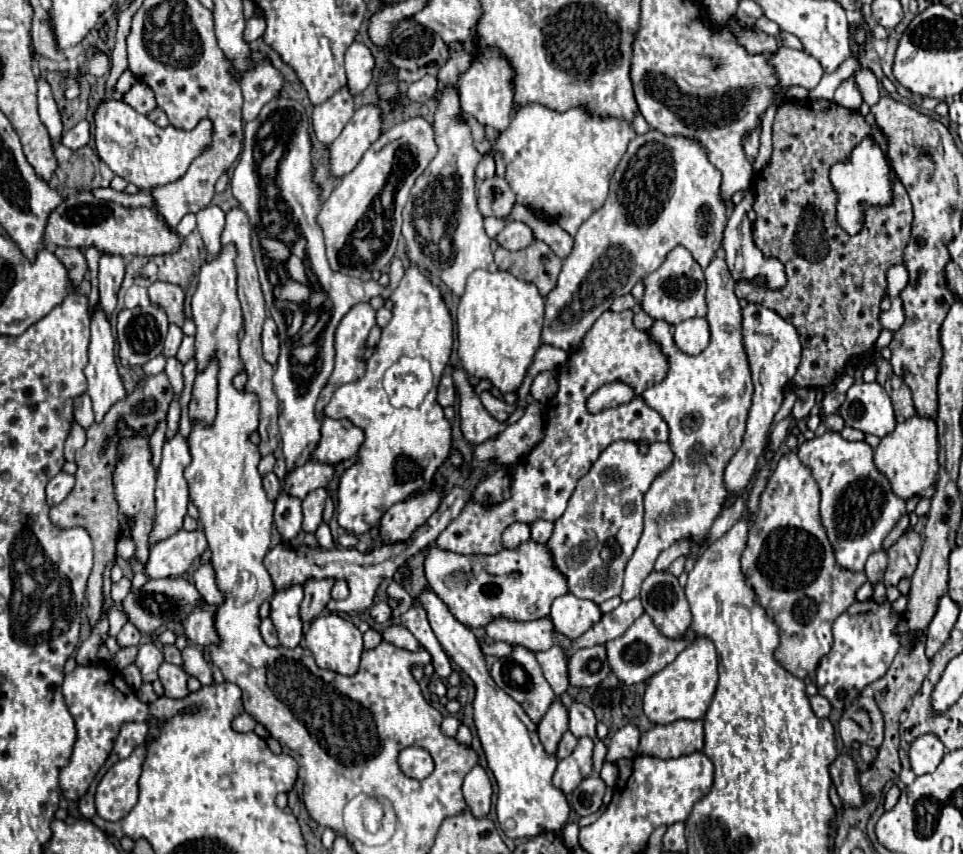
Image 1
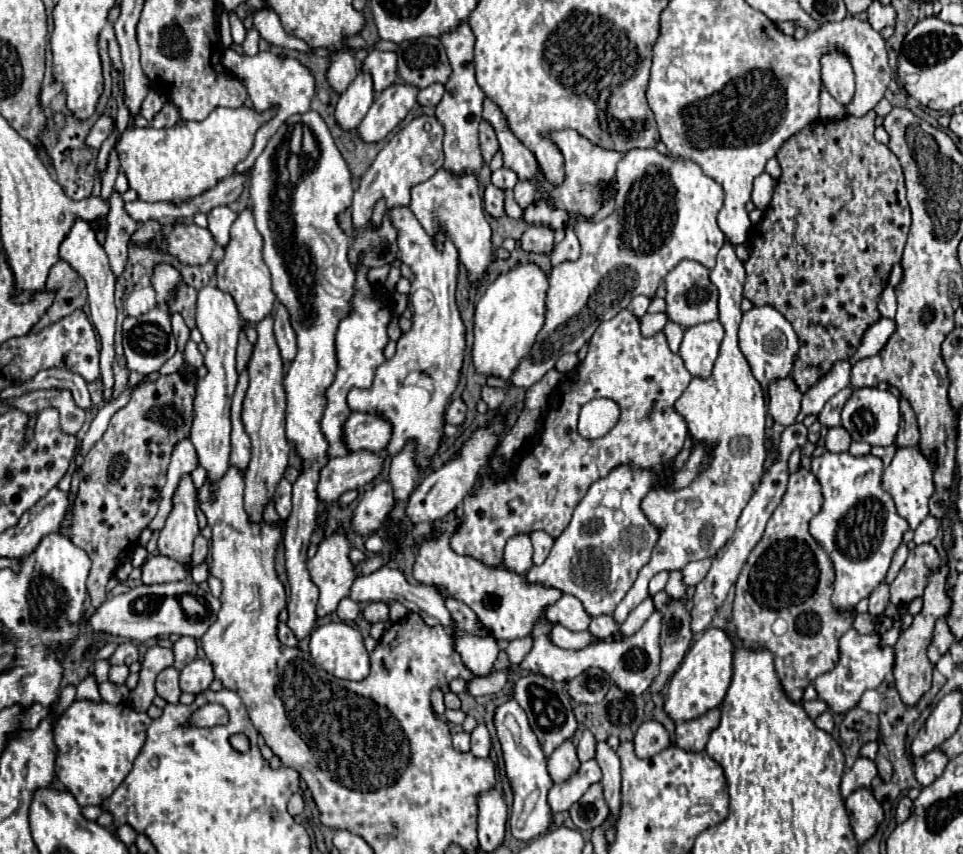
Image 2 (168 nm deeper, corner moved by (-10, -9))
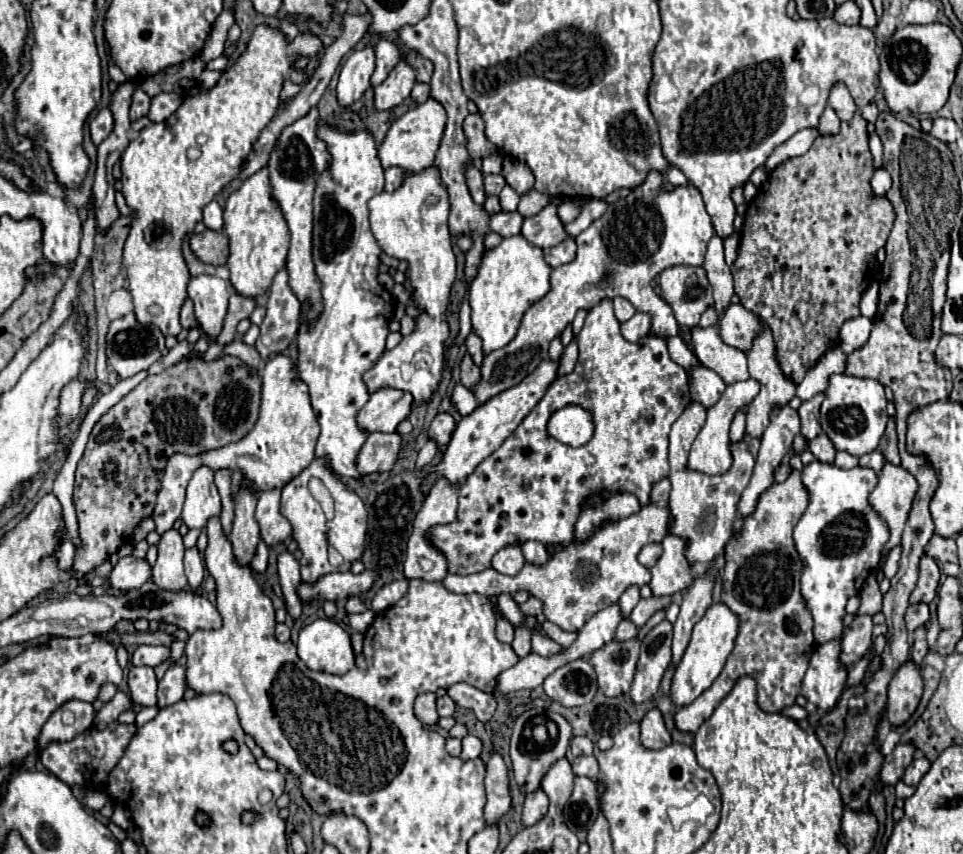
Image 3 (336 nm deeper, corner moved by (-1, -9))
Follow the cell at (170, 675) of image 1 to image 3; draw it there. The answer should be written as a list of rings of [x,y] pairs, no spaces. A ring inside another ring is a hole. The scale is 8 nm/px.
[[[150,666],[132,668],[128,674],[128,688],[130,688],[130,696],[136,704],[154,706],[158,702],[158,698],[156,698],[158,680],[154,674],[154,668],[150,668]]]

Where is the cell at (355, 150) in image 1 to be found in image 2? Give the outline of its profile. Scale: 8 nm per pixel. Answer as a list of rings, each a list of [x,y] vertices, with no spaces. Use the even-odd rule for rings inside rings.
[[[393,84],[385,88],[359,124],[359,134],[365,142],[383,140],[415,106],[417,88],[411,84]]]

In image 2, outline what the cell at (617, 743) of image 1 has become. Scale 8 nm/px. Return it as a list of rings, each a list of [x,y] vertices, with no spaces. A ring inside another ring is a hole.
[[[657,720],[643,722],[639,726],[633,742],[635,742],[635,752],[637,752],[639,758],[651,758],[657,752],[661,752],[661,750],[665,750],[665,748],[671,746],[669,732]]]

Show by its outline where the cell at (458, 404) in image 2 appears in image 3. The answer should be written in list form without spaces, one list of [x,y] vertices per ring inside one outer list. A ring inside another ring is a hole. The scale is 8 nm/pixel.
[[[440,412],[434,420],[432,420],[432,424],[430,424],[430,428],[428,428],[428,434],[430,434],[430,438],[434,438],[436,442],[438,442],[438,448],[440,450],[444,450],[446,448],[446,444],[448,444],[448,440],[450,440],[450,434],[454,432],[454,418],[448,414],[448,412]]]

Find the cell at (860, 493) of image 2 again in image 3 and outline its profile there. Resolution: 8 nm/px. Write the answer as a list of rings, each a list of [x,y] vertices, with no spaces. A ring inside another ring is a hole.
[[[810,462],[802,470],[802,482],[808,488],[810,494],[810,504],[800,518],[800,522],[794,528],[794,544],[796,550],[802,558],[802,596],[814,616],[814,638],[818,644],[828,642],[832,638],[842,636],[842,618],[846,616],[846,602],[850,596],[860,594],[868,574],[876,570],[880,562],[880,554],[884,550],[886,538],[890,538],[890,530],[878,514],[874,514],[874,508],[868,502],[870,490],[876,486],[876,472],[872,468],[850,468],[842,470],[836,464],[826,464],[826,462]]]

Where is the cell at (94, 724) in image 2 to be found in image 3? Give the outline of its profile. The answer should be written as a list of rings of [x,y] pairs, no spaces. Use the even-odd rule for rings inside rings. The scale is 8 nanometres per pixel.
[[[118,720],[108,724],[104,730],[92,726],[68,742],[50,742],[46,748],[40,750],[40,762],[50,774],[54,774],[58,780],[66,782],[68,786],[104,788],[110,770],[120,762],[136,730],[138,730],[136,724],[120,724]]]

